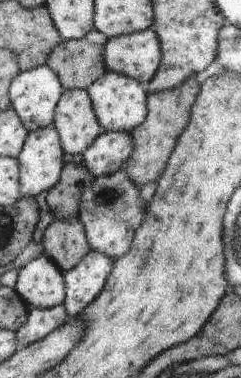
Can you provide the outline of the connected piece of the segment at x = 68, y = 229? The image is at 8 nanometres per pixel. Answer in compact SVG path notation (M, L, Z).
M78 217L56 220L48 225L41 245L44 254L63 272L73 269L90 250L84 225Z

